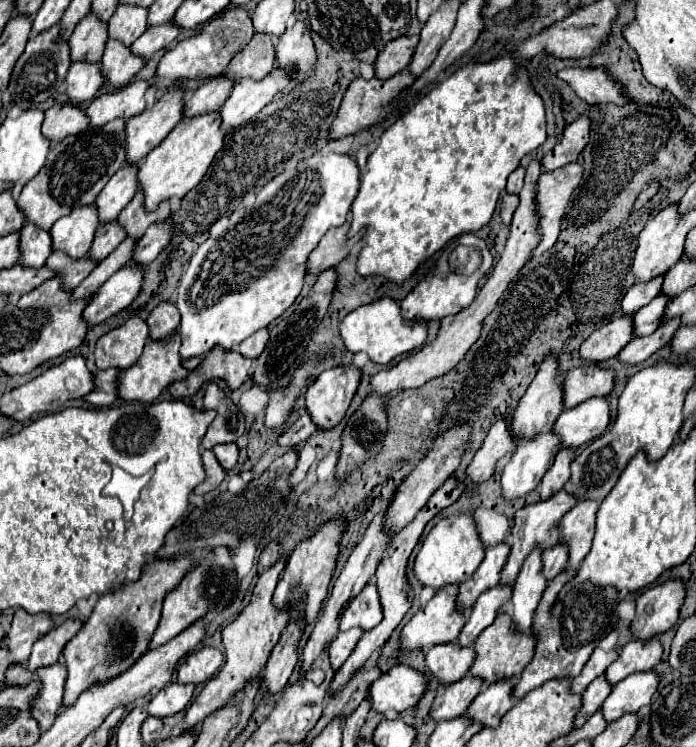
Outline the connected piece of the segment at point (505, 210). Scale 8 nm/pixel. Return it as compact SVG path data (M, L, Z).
M504 194L502 196L502 210L500 210L500 214L502 214L504 224L510 224L516 206L518 206L518 196L514 196L514 194Z

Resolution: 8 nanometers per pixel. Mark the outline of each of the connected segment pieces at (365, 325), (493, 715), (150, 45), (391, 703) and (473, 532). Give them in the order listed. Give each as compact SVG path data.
M380 298L372 304L352 310L348 316L342 318L338 330L348 352L366 352L368 358L376 364L388 364L392 358L420 348L428 336L428 324L404 322L404 318L400 316L400 306L392 298Z
M512 678L484 684L482 692L474 698L470 708L466 710L466 716L484 726L498 726L500 718L516 704L512 690L514 690Z
M172 20L164 22L160 26L148 26L148 30L132 44L132 52L140 54L144 58L150 58L160 48L168 48L176 40L178 34L180 34L180 30L176 30L176 26L172 26Z
M396 664L370 686L368 698L372 702L372 708L378 712L404 712L408 708L414 708L426 694L428 682L430 678L424 672Z
M452 514L442 518L424 538L414 560L414 574L424 586L442 588L446 584L460 584L468 580L484 558L484 544L480 540L472 514Z

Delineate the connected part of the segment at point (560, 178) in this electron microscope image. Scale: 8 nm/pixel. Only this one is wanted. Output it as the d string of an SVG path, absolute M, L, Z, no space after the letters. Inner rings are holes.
M572 162L564 168L540 174L536 182L536 218L540 218L540 242L532 250L530 258L540 256L550 250L560 234L562 218L570 200L570 194L576 190L582 178L582 168Z

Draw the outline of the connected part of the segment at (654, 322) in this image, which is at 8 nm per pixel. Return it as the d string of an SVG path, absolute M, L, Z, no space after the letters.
M658 294L650 304L646 304L644 308L640 308L634 314L634 332L636 332L636 336L648 336L660 326L668 302L670 302L668 294Z

